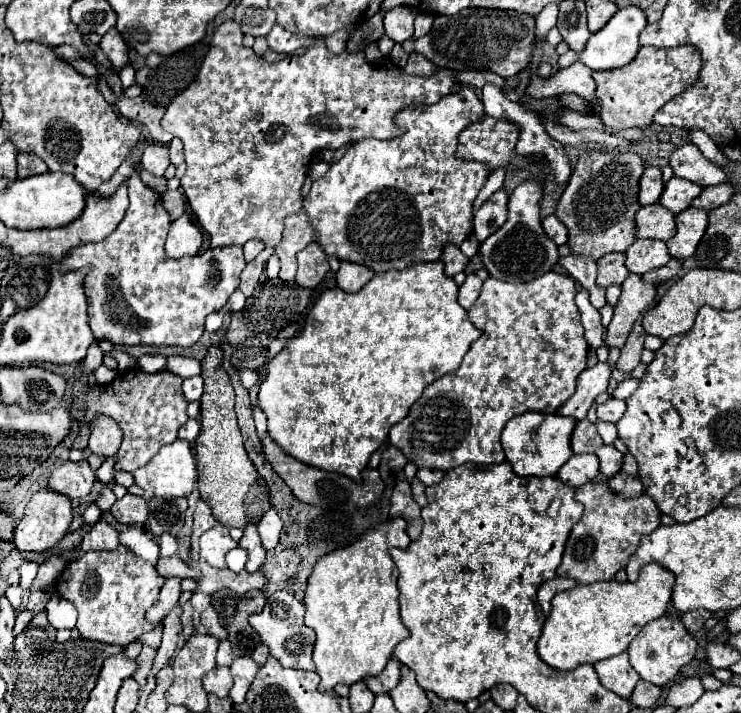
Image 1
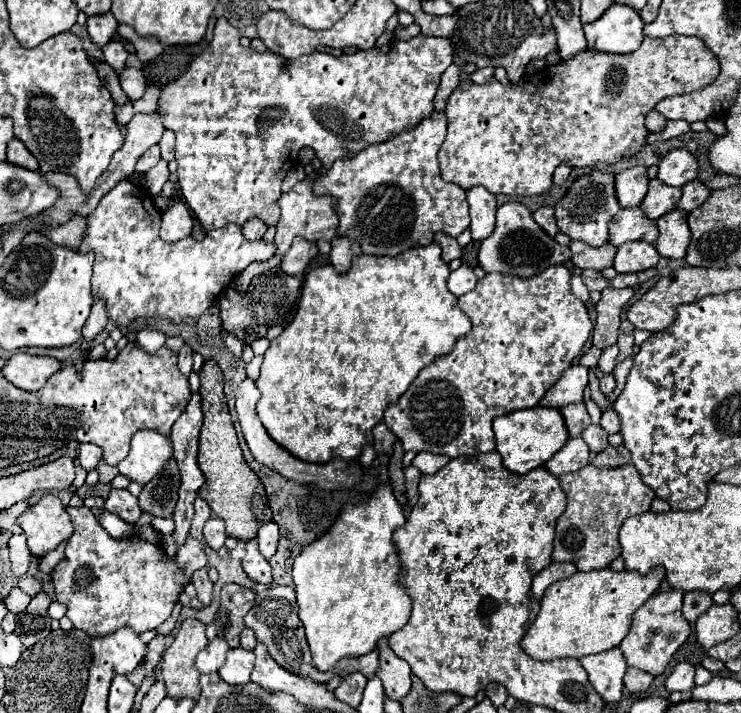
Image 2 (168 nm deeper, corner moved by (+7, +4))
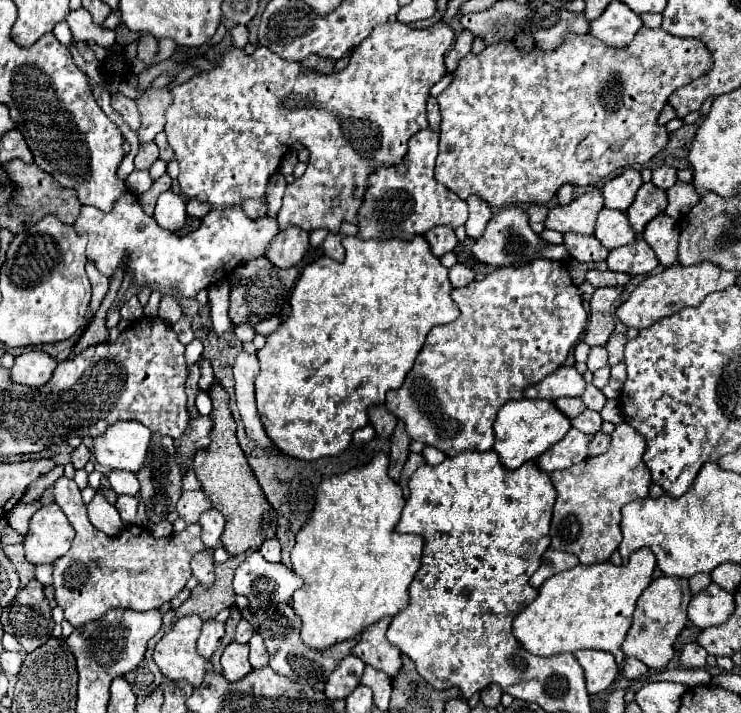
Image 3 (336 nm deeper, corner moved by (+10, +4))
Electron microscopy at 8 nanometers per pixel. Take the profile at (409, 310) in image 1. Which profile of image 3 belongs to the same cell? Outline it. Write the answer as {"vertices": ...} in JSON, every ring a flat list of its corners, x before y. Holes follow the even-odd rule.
{"vertices":[[345,237,345,259,341,263,319,257,309,263,291,293,289,317,267,335,267,343,257,351,261,371,255,377,257,409,271,443,285,455,313,461,341,455,353,431,367,425,369,405,385,403,389,389,399,389,413,367,427,333,435,325,451,323,459,309,451,299,447,269,433,257,425,237,413,241,377,241]]}

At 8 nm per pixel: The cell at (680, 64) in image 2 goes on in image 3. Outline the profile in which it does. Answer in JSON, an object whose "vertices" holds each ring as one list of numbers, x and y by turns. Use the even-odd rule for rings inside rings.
{"vertices":[[641,27,637,31,635,39,629,45,625,45,623,49,613,49,611,45,605,45,601,39,597,39,589,33,587,35,569,33,569,37,565,37,565,41,549,53,545,53,543,49,537,49,537,45,533,45,533,49,529,49,529,51,521,51,521,49,517,49,515,41,489,45,479,55,467,53,459,61,459,67,453,73,453,81,449,83,449,87,437,97,439,109,441,109,441,139,439,139,439,155,437,155,437,165,435,165,435,179,463,199,467,199,473,193,481,195,491,207,511,207,511,205,519,205,519,203,547,203,557,193,557,189,565,183,581,185,581,187,597,185,601,179,611,175,615,169,629,167,635,163,647,163,661,149,665,149,665,145,669,141,669,133,667,133,667,129,663,129,657,123,657,117,659,117,663,105,667,103,667,99,673,91,691,83,693,79,703,75,709,67,711,67,711,55,709,55,707,47,701,45,701,41,669,35,661,27,659,29]]}

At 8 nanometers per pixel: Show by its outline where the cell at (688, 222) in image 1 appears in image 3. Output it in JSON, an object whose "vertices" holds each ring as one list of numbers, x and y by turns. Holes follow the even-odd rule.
{"vertices":[[661,213,655,219,651,219,641,235,655,251,661,265,671,267,677,261,677,249,679,249,679,227,677,221,669,215]]}

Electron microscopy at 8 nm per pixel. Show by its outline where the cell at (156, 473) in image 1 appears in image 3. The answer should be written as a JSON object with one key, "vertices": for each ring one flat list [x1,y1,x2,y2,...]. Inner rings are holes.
{"vertices":[[119,421,117,425,109,425,109,429,105,433,101,433,101,437,93,439,93,455,95,455,97,463,101,463,109,469,125,469,125,471,137,473,147,455,149,441,151,441,151,431,145,425,141,425,137,421]]}

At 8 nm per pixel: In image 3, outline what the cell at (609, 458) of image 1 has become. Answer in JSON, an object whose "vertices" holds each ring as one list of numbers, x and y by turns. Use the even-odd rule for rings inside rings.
{"vertices":[[585,409,583,413,579,413,579,415,571,421,571,425,573,425,575,429,587,433,587,435,593,435,593,433,599,433,601,421,603,421,603,419,601,419,601,415,599,415,597,411]]}

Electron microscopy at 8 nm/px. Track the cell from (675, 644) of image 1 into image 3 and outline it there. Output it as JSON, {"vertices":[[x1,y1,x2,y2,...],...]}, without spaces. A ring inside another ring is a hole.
{"vertices":[[657,577,651,581,651,585,643,591,643,595,637,601,637,609,633,615,633,625,621,645,623,653,627,657,635,657,643,661,649,669,661,671,671,661,675,649,675,639,681,633,681,629,687,623,687,605,691,601,691,589,689,579,685,579,685,587,681,577]]}

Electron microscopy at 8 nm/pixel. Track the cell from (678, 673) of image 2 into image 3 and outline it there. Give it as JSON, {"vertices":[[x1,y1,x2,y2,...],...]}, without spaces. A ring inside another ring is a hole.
{"vertices":[[687,643,681,651,681,665,687,669,697,669,707,665,707,651,701,649,699,643]]}

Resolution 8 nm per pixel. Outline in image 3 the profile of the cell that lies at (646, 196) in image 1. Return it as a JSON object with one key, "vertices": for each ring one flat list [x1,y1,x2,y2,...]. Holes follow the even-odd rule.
{"vertices":[[627,169,619,177,609,179,601,189,603,199,605,199,605,207,617,209,617,211,627,211,629,205,633,203,635,193,641,187,641,183,643,183,641,175,635,169]]}

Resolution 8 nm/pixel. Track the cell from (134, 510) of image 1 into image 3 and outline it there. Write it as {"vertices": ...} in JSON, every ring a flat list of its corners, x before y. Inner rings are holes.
{"vertices":[[121,495,115,503,119,515,121,515,121,521,123,525,133,525,135,523,135,513,137,513,137,507,139,507,139,501,137,497,131,497,131,495]]}

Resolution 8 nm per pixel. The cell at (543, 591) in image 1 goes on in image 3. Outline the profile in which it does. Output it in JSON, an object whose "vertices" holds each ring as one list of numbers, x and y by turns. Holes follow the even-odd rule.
{"vertices":[[547,549,541,557,541,565,539,569,533,573,531,577,531,585,535,589,539,589,543,585,545,579,549,579,553,573,559,573,559,571,565,571,565,569,571,569,575,567,579,561,577,557,573,557,573,553,565,553,565,551,555,551,555,549]]}

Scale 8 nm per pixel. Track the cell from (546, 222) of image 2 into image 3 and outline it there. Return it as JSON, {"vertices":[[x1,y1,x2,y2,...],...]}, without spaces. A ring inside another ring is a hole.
{"vertices":[[531,205,527,209,527,215,529,215,529,225,535,233,541,233,545,227,543,227,543,221,547,217,547,207,545,205]]}

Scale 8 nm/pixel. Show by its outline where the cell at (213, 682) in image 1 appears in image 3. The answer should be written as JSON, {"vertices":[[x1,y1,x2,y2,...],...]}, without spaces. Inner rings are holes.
{"vertices":[[209,619,209,621,203,623,203,629,201,629,201,635,199,635,199,641,197,641,197,649,207,661,217,651,223,635,225,635,225,625,223,623,219,623,215,619]]}

